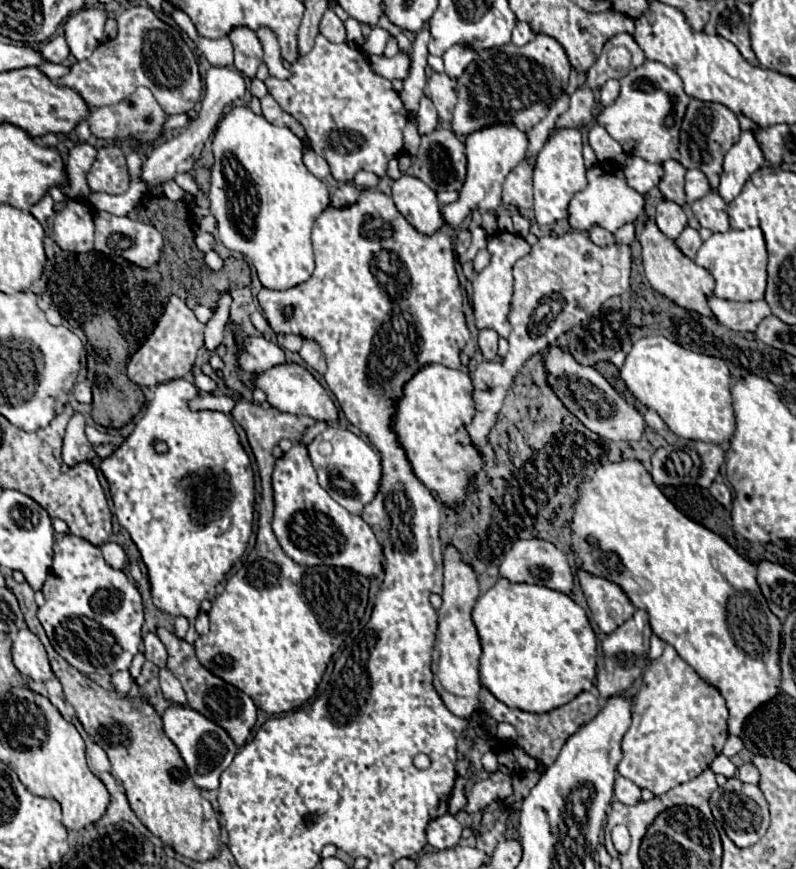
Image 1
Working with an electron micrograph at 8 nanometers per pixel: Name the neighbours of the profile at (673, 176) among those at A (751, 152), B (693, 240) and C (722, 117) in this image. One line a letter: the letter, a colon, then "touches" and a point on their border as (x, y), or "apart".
A: apart
B: apart
C: touches (682, 164)

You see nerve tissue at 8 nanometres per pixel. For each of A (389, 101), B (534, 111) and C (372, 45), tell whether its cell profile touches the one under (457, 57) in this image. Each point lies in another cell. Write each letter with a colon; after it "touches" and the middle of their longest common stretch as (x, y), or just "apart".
A: apart
B: touches (468, 65)
C: apart

